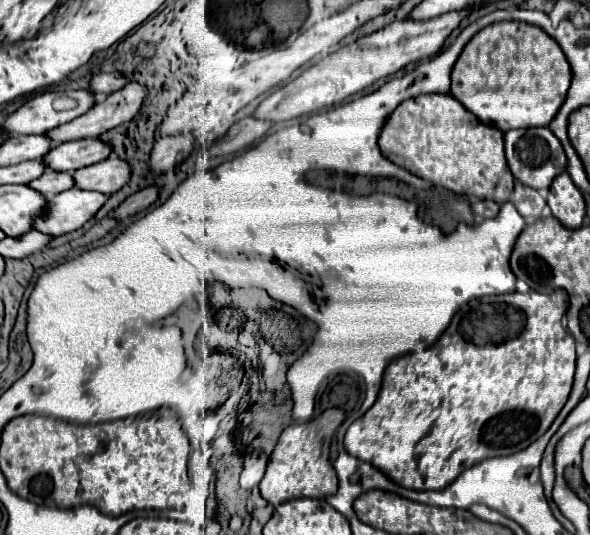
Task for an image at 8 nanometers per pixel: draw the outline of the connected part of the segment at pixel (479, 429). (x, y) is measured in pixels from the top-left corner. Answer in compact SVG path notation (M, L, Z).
M508 293L472 299L456 311L434 349L402 355L384 373L376 403L346 431L346 451L368 461L402 487L444 489L464 469L488 457L512 455L542 437L564 407L574 379L574 337L562 327L568 293Z

